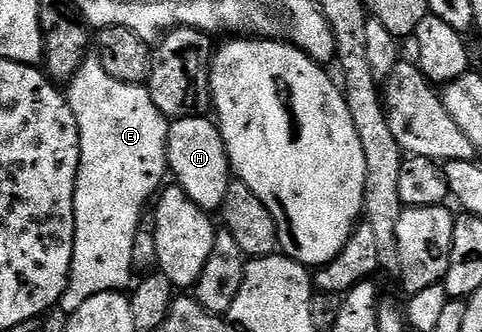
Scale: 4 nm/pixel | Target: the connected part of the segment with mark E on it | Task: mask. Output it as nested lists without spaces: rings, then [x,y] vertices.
[[[93,56],[87,57],[70,79],[68,101],[78,125],[80,164],[74,185],[74,251],[70,261],[70,278],[66,281],[60,303],[60,310],[66,316],[74,314],[84,300],[100,292],[122,292],[127,289],[126,285],[131,285],[130,270],[135,269],[132,248],[143,225],[142,209],[150,197],[151,201],[159,193],[160,187],[167,181],[165,178],[168,178],[166,141],[170,131],[170,122],[156,108],[151,91],[145,85],[112,80]]]

